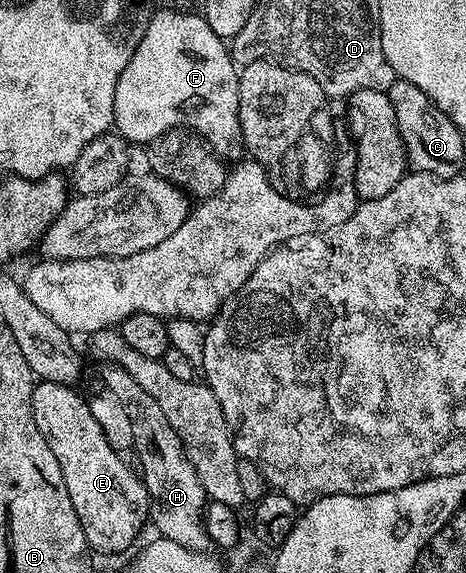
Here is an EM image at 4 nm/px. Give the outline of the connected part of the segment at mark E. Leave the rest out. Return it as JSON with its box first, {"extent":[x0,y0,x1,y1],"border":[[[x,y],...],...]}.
{"extent":[32,380,148,553],"border":[[[39,380],[32,395],[36,427],[40,427],[40,435],[60,463],[64,487],[68,487],[68,499],[76,507],[87,546],[93,552],[122,553],[133,543],[142,524],[147,524],[148,491],[141,476],[126,466],[127,458],[109,446],[104,431],[92,417],[87,398],[77,391],[69,385]]]}

